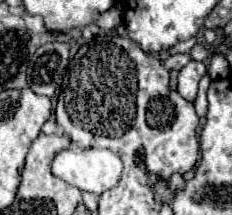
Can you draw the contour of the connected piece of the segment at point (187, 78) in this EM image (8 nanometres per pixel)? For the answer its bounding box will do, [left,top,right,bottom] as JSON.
[176,60,206,100]

